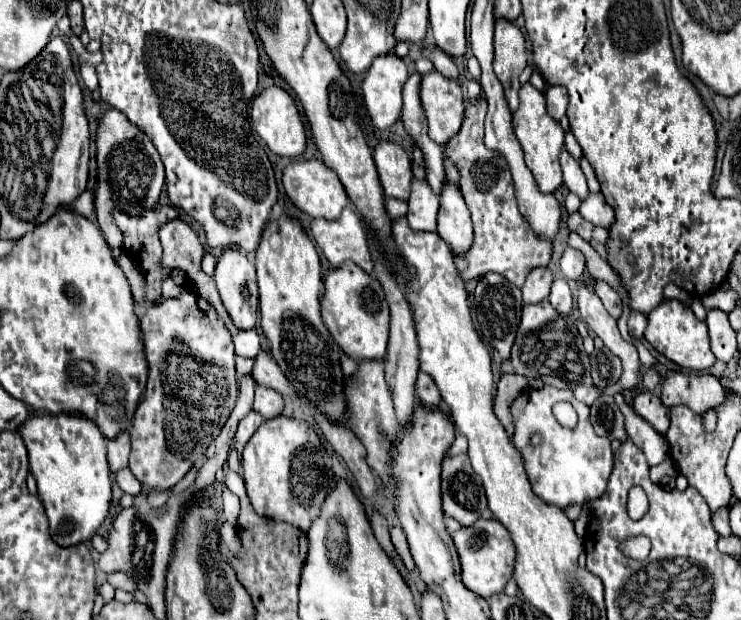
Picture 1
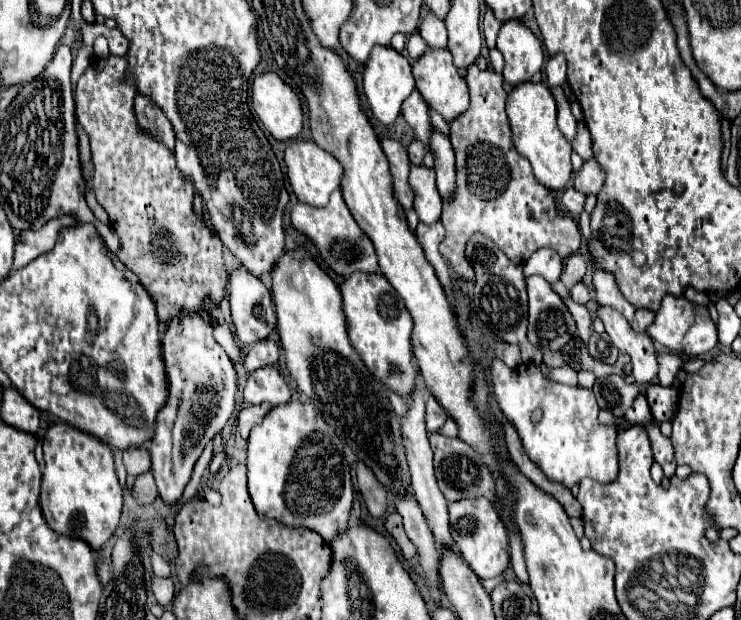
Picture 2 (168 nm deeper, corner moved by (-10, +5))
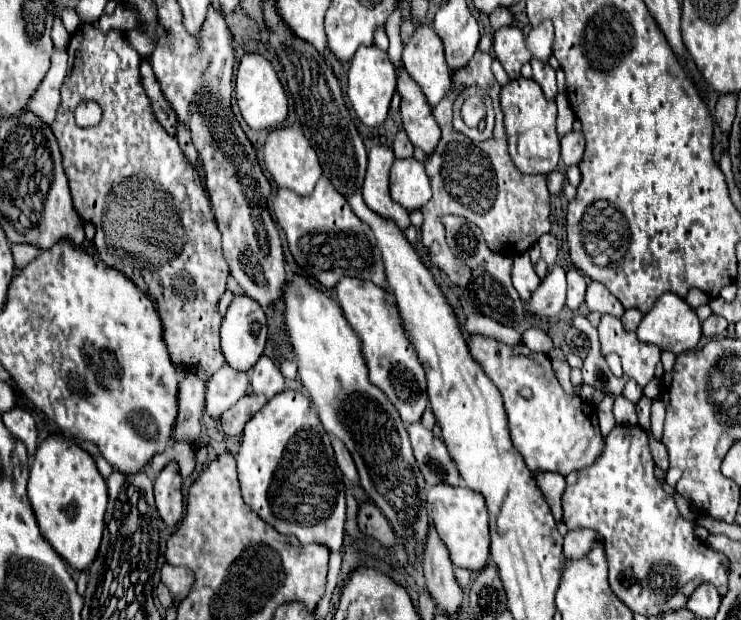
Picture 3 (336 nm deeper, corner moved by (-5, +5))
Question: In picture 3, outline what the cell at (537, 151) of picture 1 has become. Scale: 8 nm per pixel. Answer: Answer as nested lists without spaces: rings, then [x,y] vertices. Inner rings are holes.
[[[517,78],[501,88],[501,108],[505,112],[505,130],[509,138],[511,160],[523,174],[549,174],[559,164],[559,138],[555,130],[557,106],[547,100],[541,86],[531,78]]]

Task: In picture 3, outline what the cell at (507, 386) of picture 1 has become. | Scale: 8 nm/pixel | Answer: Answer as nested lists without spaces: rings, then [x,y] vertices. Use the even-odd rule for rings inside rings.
[[[535,474],[535,480],[553,512],[553,518],[557,522],[561,522],[563,518],[563,512],[561,512],[561,496],[563,496],[563,490],[565,490],[565,478],[561,474]]]

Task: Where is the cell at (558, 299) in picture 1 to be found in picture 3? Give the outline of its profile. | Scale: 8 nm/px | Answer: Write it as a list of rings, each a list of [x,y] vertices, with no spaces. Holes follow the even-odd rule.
[[[567,270],[567,306],[577,310],[585,300],[587,282],[579,270]]]

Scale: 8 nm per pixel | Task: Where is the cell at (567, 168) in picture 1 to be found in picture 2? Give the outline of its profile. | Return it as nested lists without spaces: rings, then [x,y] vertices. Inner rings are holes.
[[[552,90],[552,94],[554,94],[556,104],[558,104],[558,128],[564,132],[564,136],[572,144],[574,138],[576,138],[576,120],[574,120],[574,116],[570,112],[570,104],[568,104],[562,90]]]

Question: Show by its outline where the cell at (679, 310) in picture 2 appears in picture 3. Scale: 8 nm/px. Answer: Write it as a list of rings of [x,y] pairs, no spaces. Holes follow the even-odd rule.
[[[663,294],[659,302],[655,302],[655,306],[643,316],[641,324],[637,326],[637,336],[647,344],[655,344],[659,350],[669,350],[677,356],[693,350],[699,338],[703,336],[703,332],[701,332],[701,322],[695,310],[683,298],[675,294]]]

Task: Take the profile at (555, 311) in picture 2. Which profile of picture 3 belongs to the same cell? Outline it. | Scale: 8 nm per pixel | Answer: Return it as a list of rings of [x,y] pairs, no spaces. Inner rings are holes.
[[[521,252],[513,258],[511,278],[513,278],[513,286],[519,292],[521,300],[527,300],[531,296],[531,292],[535,290],[535,286],[539,286],[541,280],[533,270],[533,264],[531,264],[527,252]]]

